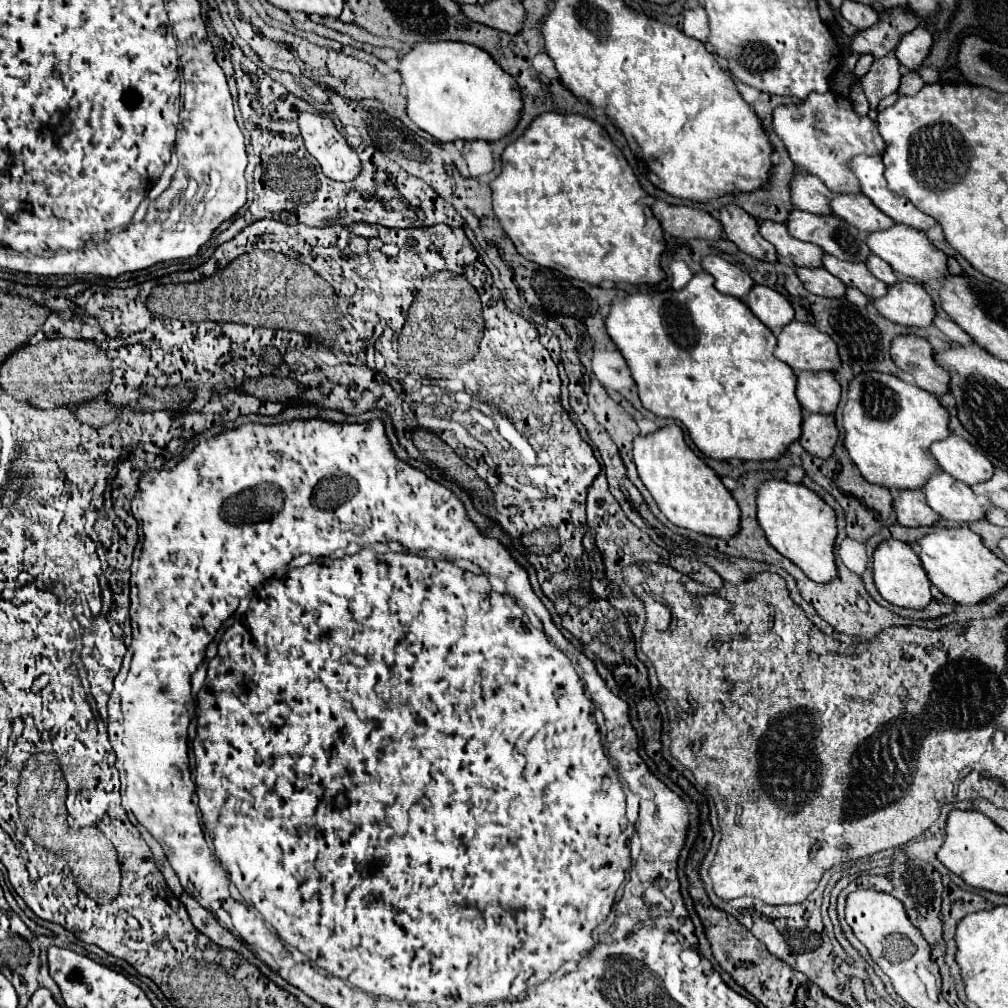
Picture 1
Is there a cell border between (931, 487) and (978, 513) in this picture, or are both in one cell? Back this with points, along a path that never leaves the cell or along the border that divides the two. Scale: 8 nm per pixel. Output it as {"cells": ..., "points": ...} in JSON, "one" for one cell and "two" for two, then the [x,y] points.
{"cells":"one","points":[[952,507]]}

